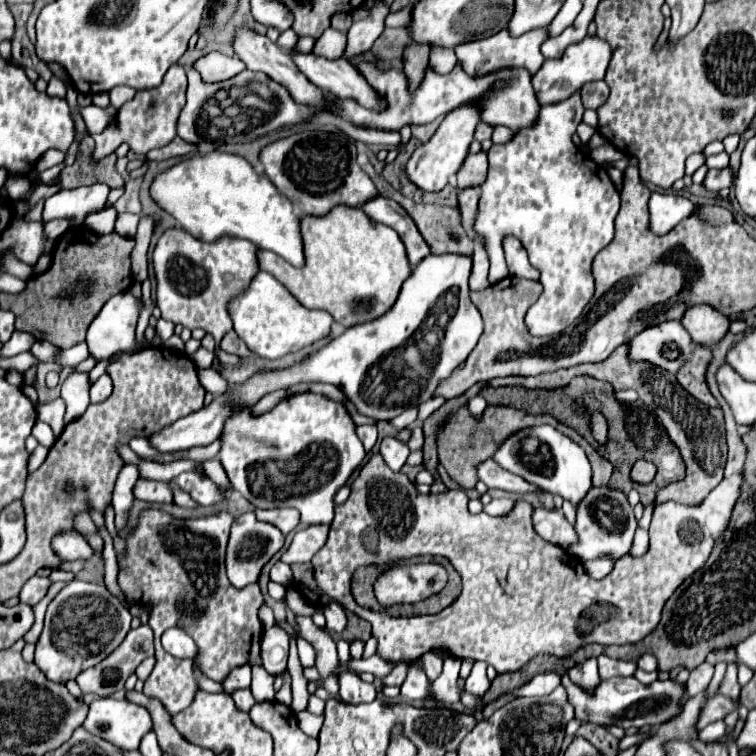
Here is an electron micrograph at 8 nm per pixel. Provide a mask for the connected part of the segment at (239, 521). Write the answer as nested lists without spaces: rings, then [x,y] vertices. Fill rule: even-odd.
[[[245,512],[239,518],[235,518],[235,522],[231,524],[227,556],[225,556],[227,578],[231,580],[231,584],[235,588],[243,588],[247,584],[257,582],[261,568],[273,558],[275,552],[279,552],[283,548],[283,542],[285,542],[285,536],[281,534],[281,530],[277,530],[275,526],[271,526],[267,522],[259,522],[253,512]]]

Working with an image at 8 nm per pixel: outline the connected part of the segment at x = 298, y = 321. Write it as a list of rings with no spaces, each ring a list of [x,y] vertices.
[[[267,272],[255,274],[255,280],[251,280],[249,288],[245,288],[245,292],[227,304],[227,312],[231,312],[233,330],[239,334],[239,338],[251,352],[263,358],[281,358],[289,352],[311,346],[317,340],[325,338],[333,324],[331,314],[301,306],[293,294],[289,294],[289,290]]]

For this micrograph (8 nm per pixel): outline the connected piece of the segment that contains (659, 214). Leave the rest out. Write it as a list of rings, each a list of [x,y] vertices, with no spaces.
[[[652,192],[649,203],[650,228],[655,234],[667,234],[683,218],[691,214],[695,204],[689,198],[677,194]]]

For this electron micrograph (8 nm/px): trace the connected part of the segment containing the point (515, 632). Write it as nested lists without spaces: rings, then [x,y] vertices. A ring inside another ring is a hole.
[[[373,454],[359,470],[359,476],[351,484],[351,494],[345,504],[335,508],[335,518],[329,528],[329,538],[325,546],[313,556],[313,574],[317,586],[339,602],[345,610],[357,612],[357,602],[351,596],[351,576],[363,564],[373,562],[397,562],[401,558],[439,554],[449,558],[455,570],[463,578],[461,596],[439,614],[431,616],[387,616],[383,612],[369,612],[367,620],[373,624],[373,636],[377,636],[377,654],[385,660],[411,660],[419,658],[433,648],[443,648],[457,658],[473,658],[491,664],[497,672],[519,670],[537,654],[553,654],[557,658],[569,656],[583,644],[635,644],[651,634],[659,620],[667,598],[675,588],[693,572],[703,568],[713,544],[727,530],[731,510],[739,496],[739,484],[743,474],[737,472],[723,478],[713,492],[705,498],[701,506],[683,506],[677,502],[663,502],[655,506],[653,520],[649,526],[649,550],[635,558],[623,556],[609,576],[603,580],[591,580],[583,574],[581,562],[571,558],[561,546],[541,540],[541,536],[531,526],[533,506],[521,502],[515,506],[509,518],[493,518],[485,512],[471,514],[467,510],[467,494],[463,490],[447,490],[443,494],[419,494],[415,484],[403,472],[391,472],[383,462],[381,454]],[[603,606],[613,610],[603,610]]]

